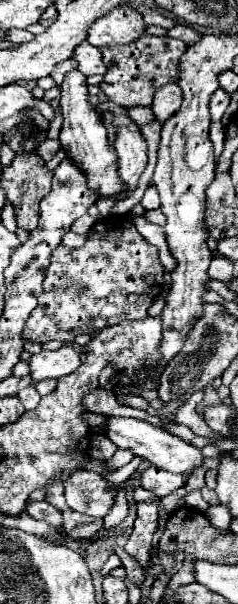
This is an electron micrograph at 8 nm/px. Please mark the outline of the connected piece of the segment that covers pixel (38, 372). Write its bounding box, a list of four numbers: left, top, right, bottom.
[30,346,80,382]

